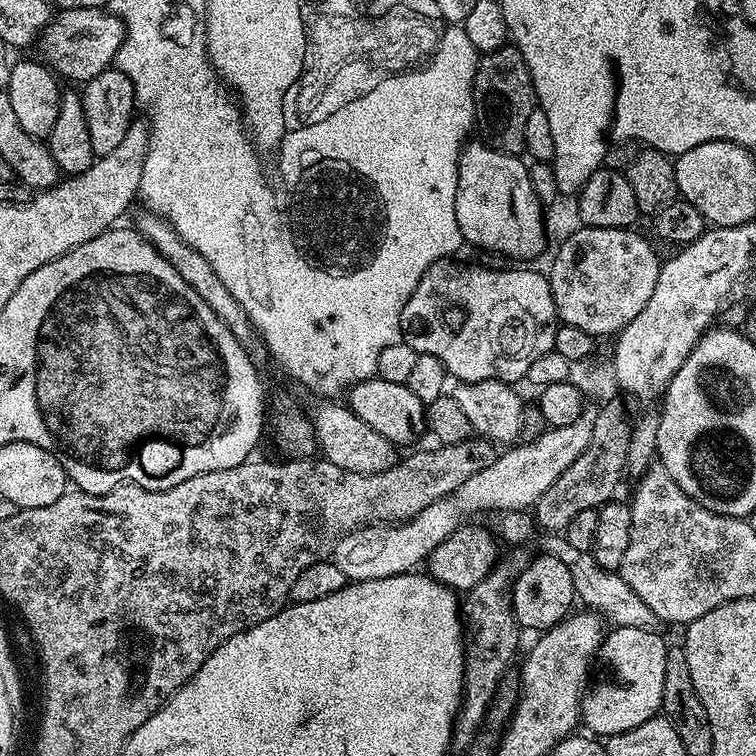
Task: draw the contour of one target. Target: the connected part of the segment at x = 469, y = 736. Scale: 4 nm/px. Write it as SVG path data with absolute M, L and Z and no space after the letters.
M524 546L509 547L509 552L499 557L496 565L488 571L486 578L478 582L462 600L462 623L464 626L464 695L460 698L460 709L456 711L456 723L452 726L453 745L471 745L472 741L480 735L485 727L484 716L488 712L490 702L494 694L500 688L500 681L509 675L512 659L516 656L516 651L520 648L520 635L522 629L516 615L512 609L512 591L522 574L524 567L530 562L530 555Z

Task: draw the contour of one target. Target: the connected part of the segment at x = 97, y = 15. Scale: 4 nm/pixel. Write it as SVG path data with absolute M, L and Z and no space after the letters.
M65 8L57 11L42 33L47 63L57 77L77 80L80 86L113 67L116 51L124 40L124 23L104 8Z

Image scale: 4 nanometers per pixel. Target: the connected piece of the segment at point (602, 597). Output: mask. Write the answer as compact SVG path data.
M543 533L541 537L539 551L548 557L558 558L558 562L562 562L566 570L570 570L570 582L575 599L579 603L581 600L584 603L581 605L585 609L599 614L609 625L617 628L655 629L657 627L658 621L650 606L646 606L642 598L638 598L638 594L634 594L634 590L626 586L619 571L600 568L591 552L583 552L575 546L570 546L563 533Z

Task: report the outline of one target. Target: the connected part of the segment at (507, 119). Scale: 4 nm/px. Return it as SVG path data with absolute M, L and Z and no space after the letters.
M505 46L485 52L477 59L476 73L472 83L472 97L476 118L475 127L485 141L511 156L520 156L524 152L526 138L526 118L538 107L536 91L530 78L528 64L514 46Z

